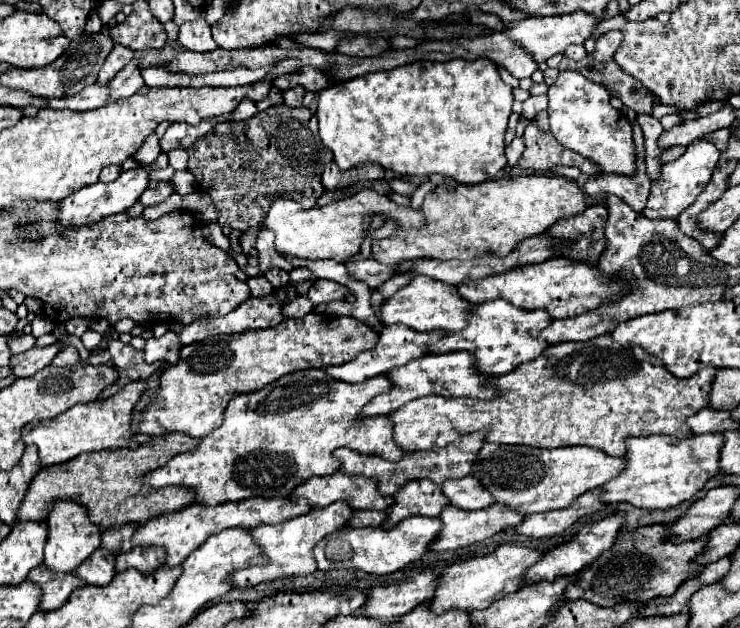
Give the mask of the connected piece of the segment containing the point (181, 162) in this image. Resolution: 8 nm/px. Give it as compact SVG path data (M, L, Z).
M177 147L177 149L171 149L167 155L169 155L169 163L171 163L177 171L179 171L179 169L187 169L187 159L189 159L187 149Z

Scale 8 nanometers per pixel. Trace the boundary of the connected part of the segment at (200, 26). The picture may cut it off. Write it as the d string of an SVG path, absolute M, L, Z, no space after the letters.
M205 19L189 21L179 27L179 43L189 51L215 51L217 43L211 37L211 27Z

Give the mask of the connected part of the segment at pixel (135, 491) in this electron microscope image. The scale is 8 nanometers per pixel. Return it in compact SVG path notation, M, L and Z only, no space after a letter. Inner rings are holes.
M169 433L153 437L151 441L139 445L137 449L111 449L99 453L81 453L73 461L43 467L31 481L29 491L21 503L17 521L45 521L51 507L57 501L77 501L89 509L89 517L101 529L125 525L125 523L145 523L161 513L171 513L187 507L195 499L195 491L189 487L163 487L153 489L145 485L145 475L153 469L165 465L179 453L193 451L199 439L185 433Z

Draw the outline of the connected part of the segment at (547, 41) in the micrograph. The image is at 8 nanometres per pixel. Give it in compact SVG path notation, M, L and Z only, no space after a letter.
M575 11L569 15L555 15L555 17L527 17L523 21L509 25L509 29L505 33L511 35L513 39L517 39L517 43L521 43L521 47L525 47L529 53L533 53L535 61L541 63L557 53L563 53L569 45L583 45L591 37L595 25L597 25L597 19L591 13Z

